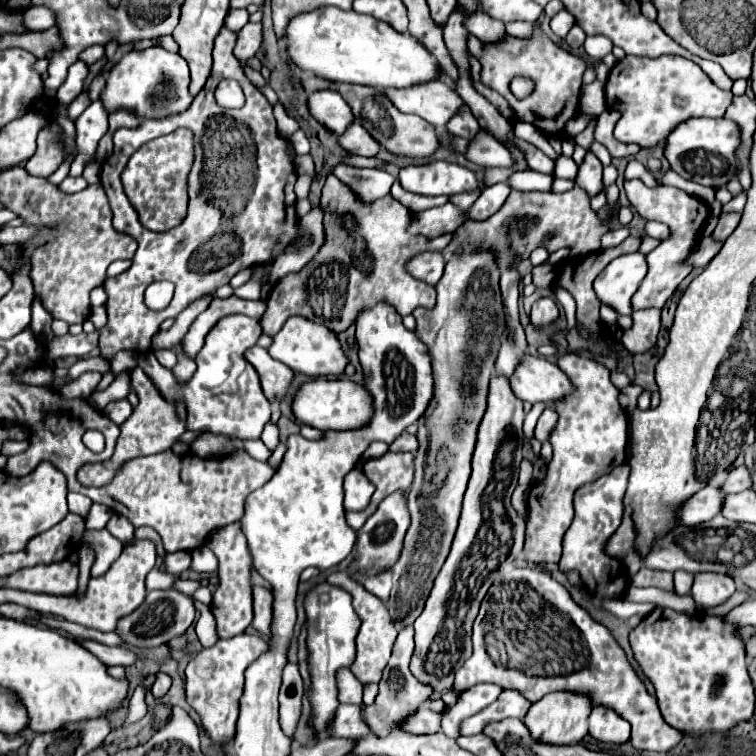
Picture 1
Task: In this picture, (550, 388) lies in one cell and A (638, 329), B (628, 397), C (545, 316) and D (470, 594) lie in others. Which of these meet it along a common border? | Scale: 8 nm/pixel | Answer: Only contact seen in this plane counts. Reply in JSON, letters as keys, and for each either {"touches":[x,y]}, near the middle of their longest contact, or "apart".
{"A":"apart","B":"apart","C":"apart","D":{"touches":[513,391]}}

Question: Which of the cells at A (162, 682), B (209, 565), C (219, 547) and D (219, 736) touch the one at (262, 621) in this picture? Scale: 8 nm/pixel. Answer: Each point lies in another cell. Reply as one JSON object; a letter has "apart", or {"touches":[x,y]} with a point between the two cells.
{"A":"apart","B":"apart","C":{"touches":[252,606]},"D":{"touches":[261,635]}}

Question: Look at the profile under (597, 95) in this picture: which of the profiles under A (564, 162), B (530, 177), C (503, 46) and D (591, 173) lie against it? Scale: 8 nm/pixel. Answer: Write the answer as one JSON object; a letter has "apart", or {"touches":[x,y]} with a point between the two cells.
{"A":"apart","B":"apart","C":{"touches":[579,96]},"D":"apart"}

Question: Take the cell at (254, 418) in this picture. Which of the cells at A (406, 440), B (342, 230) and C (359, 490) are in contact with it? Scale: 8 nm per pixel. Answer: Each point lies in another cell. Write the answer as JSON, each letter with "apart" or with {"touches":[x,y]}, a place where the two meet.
{"A":"apart","B":{"touches":[260,327]},"C":"apart"}

